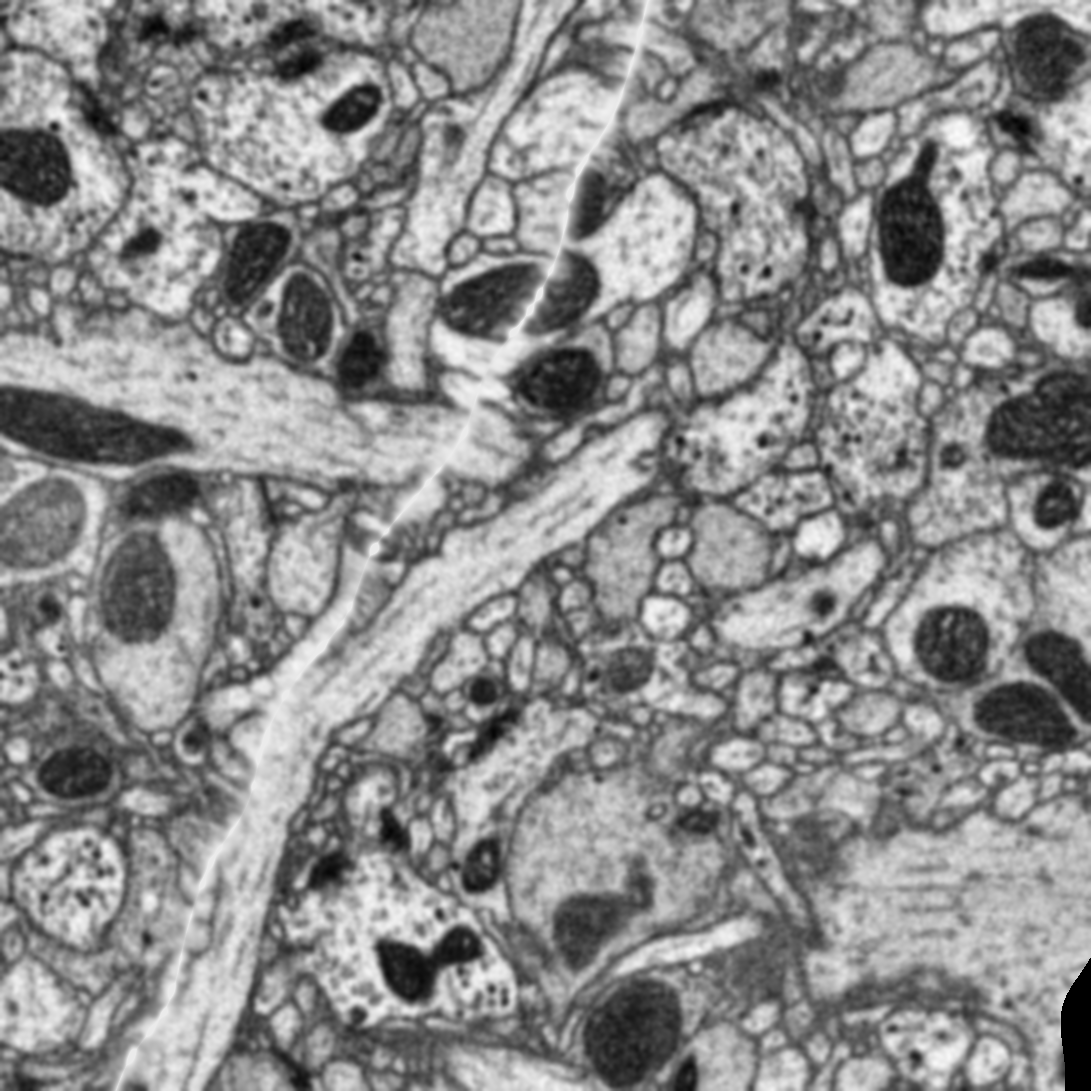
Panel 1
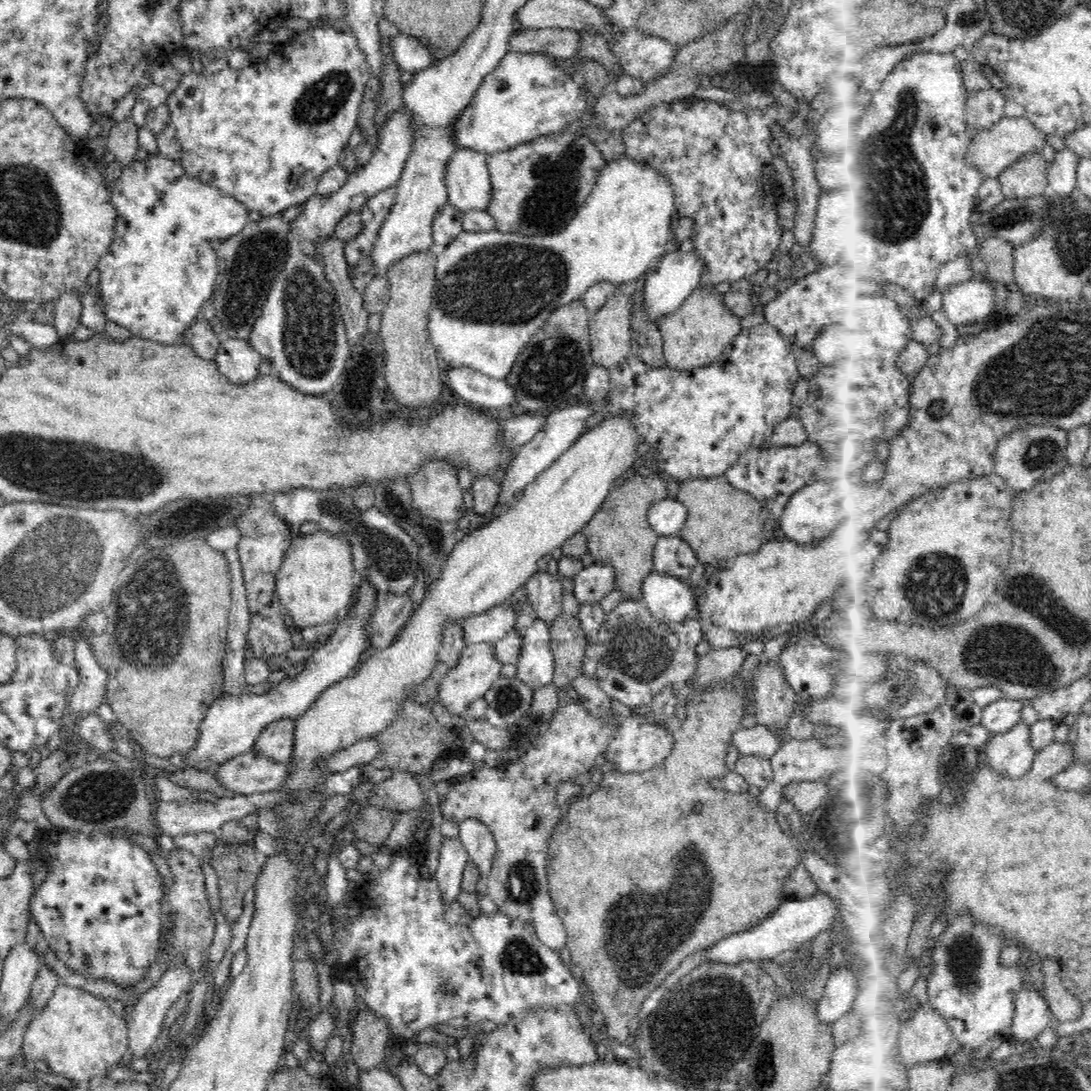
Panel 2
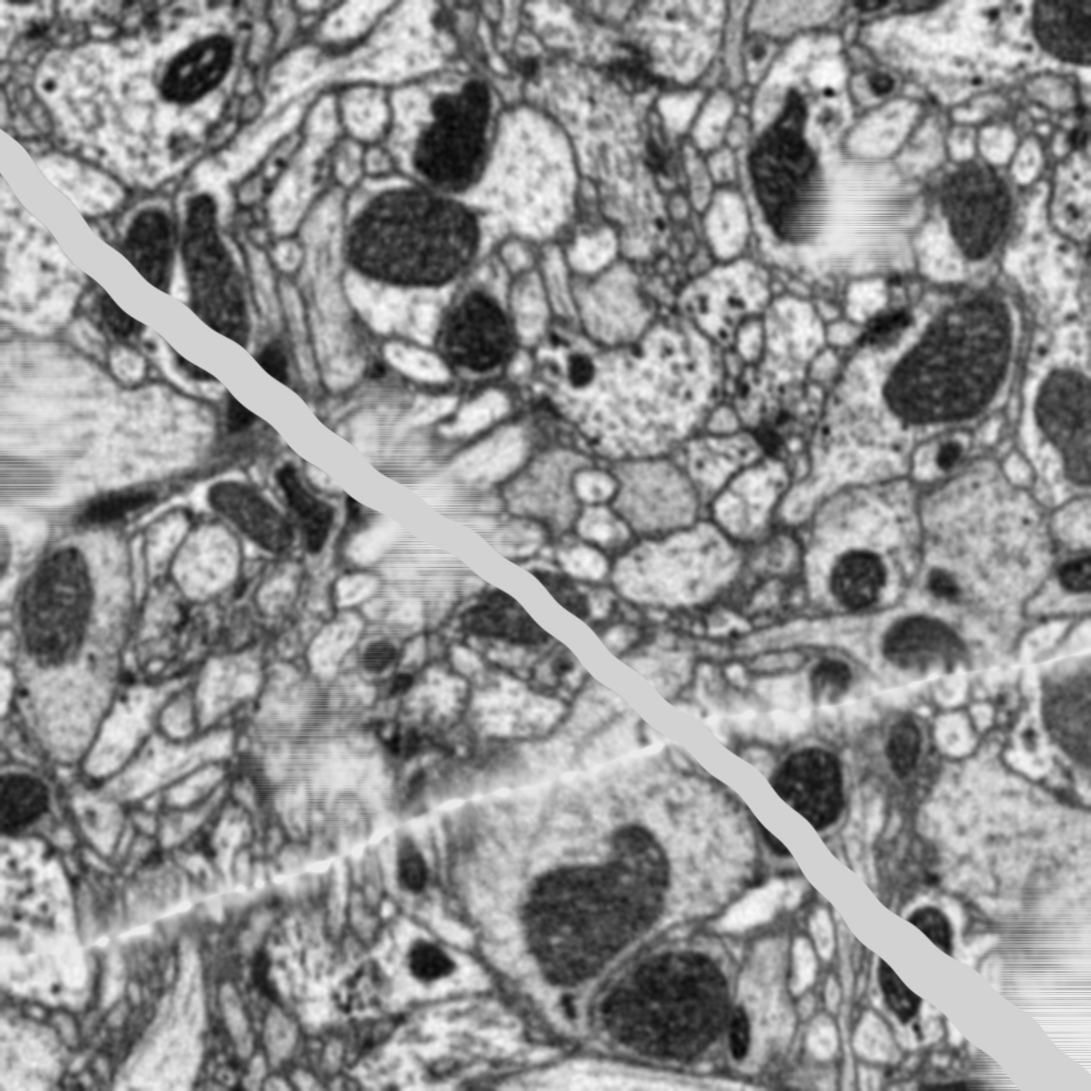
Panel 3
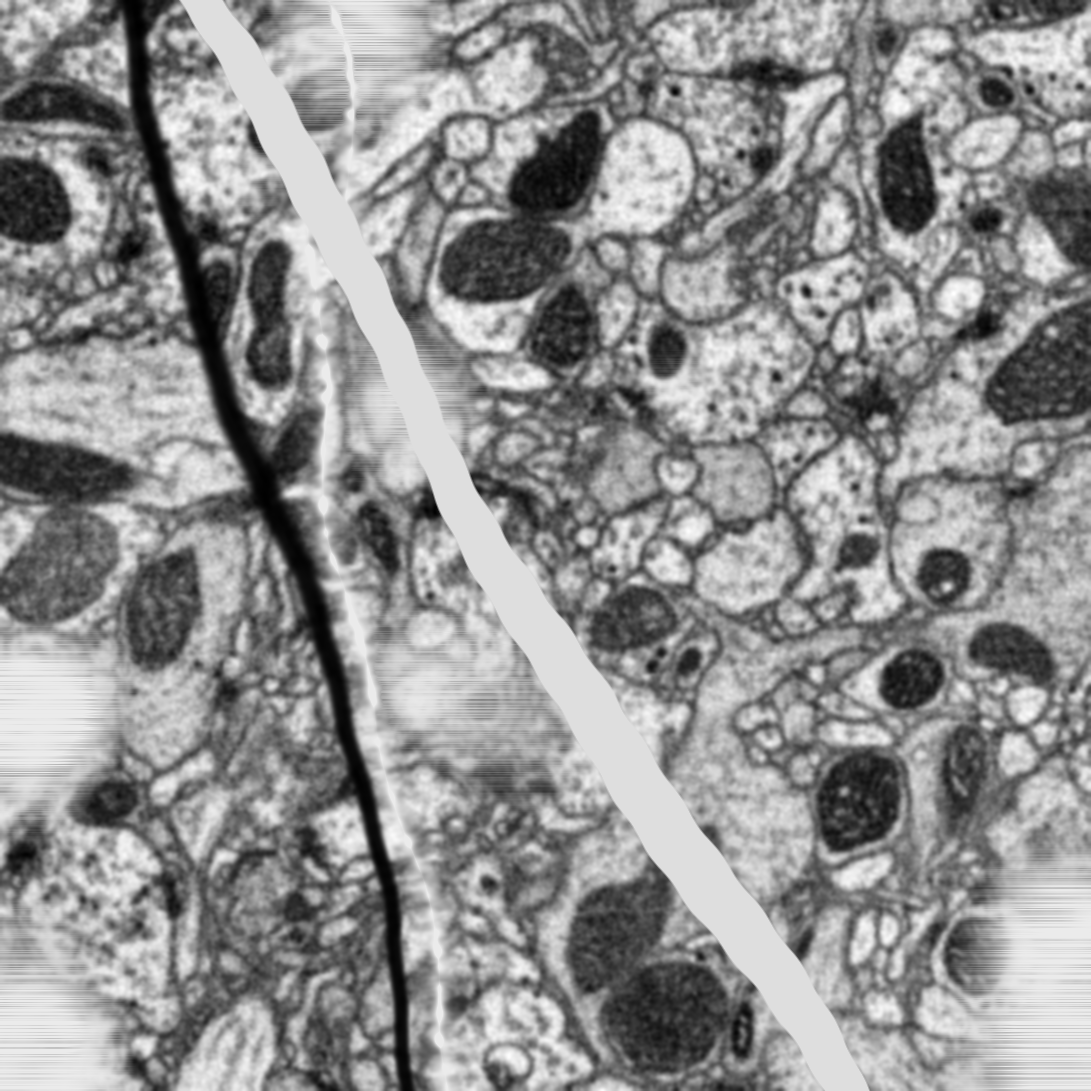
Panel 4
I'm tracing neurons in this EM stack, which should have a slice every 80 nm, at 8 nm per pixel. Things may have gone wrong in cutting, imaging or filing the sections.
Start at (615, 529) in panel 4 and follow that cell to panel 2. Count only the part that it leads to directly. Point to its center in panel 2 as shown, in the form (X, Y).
(597, 581)

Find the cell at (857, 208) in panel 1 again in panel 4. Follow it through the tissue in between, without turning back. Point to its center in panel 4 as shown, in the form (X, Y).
(836, 222)

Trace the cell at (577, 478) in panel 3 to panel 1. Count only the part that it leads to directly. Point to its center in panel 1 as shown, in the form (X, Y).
(674, 544)

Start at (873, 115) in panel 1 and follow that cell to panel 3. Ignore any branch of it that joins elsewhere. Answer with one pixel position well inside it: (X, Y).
(708, 133)

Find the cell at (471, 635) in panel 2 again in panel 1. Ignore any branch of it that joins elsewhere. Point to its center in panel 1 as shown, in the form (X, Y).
(497, 610)

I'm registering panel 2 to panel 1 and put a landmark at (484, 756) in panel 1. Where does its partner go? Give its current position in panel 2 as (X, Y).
(511, 763)

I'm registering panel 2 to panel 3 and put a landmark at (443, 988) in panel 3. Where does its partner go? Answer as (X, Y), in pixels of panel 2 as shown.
(541, 984)

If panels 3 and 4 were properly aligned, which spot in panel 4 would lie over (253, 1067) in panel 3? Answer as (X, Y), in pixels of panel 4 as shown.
(344, 1057)

